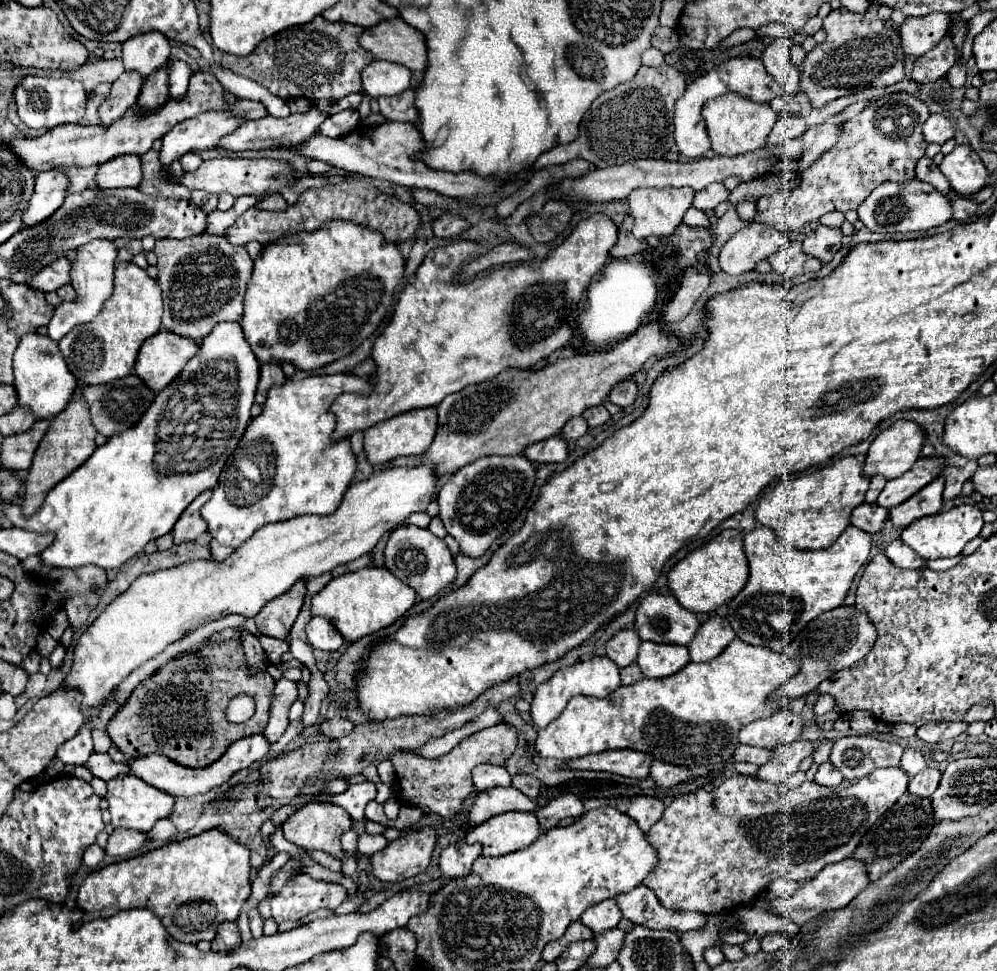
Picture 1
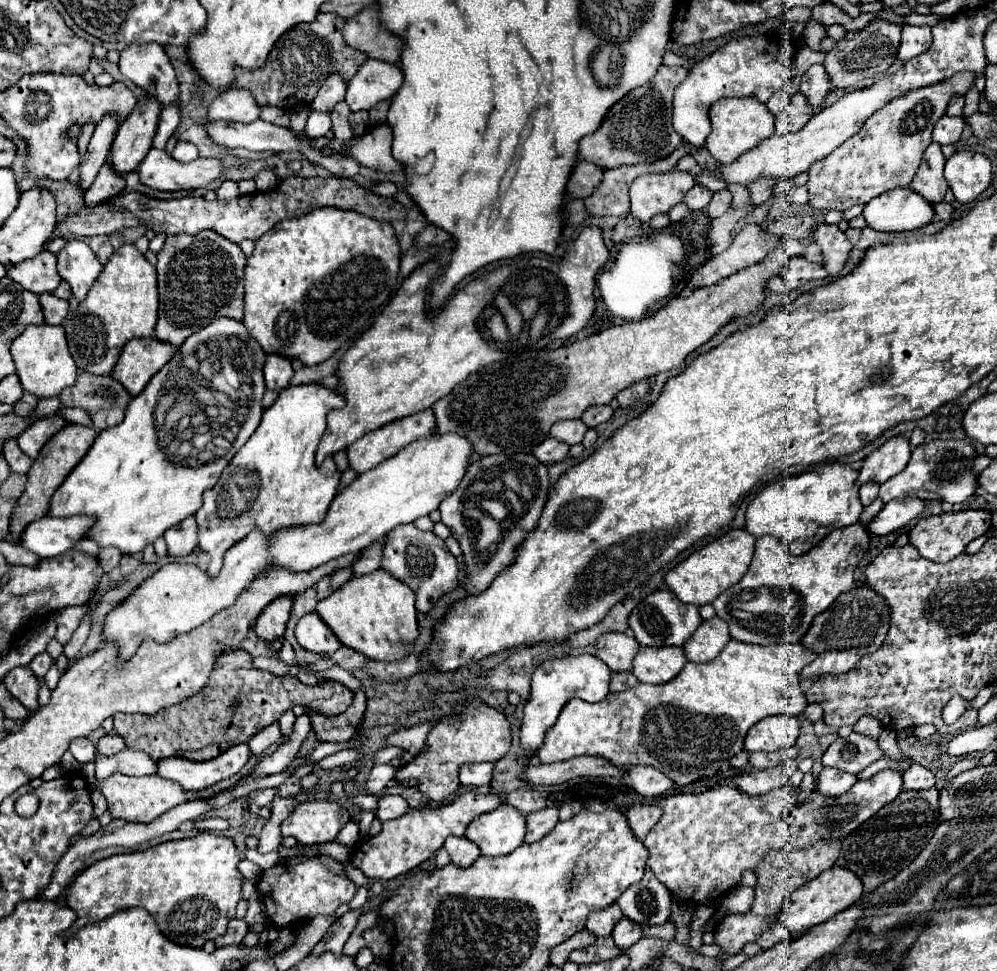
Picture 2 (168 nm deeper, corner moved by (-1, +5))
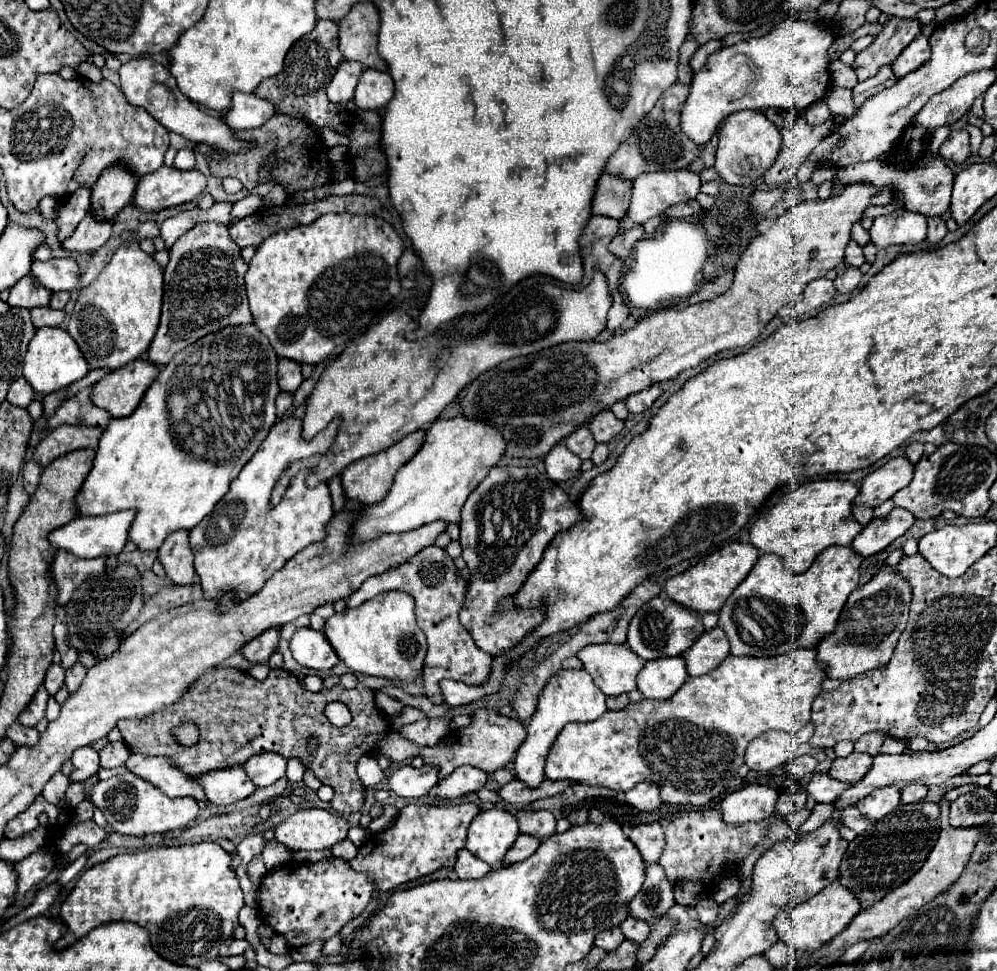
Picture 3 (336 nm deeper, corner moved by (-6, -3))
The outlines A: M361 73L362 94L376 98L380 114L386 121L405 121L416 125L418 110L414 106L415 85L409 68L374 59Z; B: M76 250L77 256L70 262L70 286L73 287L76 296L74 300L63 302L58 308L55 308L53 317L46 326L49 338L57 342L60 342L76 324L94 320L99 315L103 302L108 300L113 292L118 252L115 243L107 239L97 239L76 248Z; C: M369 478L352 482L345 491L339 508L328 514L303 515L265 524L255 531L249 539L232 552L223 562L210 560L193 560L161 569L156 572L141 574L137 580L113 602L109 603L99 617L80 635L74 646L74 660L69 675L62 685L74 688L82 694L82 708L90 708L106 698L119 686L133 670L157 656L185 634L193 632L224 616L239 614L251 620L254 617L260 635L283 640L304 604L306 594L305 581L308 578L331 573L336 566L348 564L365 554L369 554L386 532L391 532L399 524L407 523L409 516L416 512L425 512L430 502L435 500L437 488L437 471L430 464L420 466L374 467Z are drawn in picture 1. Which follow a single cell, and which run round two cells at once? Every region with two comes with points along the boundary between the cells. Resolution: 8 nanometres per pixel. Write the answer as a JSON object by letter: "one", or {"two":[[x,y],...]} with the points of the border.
{"A":{"two":[[413,85],[395,95],[381,95],[377,99]]},"B":"one","C":{"two":[[304,581],[299,579],[286,591],[270,599],[253,616]]}}

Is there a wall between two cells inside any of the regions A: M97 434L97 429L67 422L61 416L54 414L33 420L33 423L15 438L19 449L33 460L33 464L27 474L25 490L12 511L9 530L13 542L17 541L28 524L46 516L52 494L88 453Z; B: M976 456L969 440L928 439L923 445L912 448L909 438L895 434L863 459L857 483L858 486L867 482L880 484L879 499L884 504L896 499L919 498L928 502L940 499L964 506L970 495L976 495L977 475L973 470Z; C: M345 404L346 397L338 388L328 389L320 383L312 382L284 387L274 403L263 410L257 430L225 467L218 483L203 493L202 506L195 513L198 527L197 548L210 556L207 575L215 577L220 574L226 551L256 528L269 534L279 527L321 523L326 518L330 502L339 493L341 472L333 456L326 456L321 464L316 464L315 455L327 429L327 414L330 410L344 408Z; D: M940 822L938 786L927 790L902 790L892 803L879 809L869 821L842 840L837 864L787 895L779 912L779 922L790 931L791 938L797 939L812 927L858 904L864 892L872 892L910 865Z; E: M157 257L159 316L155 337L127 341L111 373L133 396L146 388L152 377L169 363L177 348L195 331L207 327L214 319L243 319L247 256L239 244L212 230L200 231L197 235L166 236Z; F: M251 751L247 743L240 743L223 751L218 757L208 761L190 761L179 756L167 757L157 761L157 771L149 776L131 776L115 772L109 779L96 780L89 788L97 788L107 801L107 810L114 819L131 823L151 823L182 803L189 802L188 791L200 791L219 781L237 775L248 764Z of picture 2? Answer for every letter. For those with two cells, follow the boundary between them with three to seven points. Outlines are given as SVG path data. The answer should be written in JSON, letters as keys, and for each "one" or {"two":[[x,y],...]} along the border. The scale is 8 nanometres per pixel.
{"A":{"two":[[66,421],[41,447],[34,460]]},"B":{"two":[[913,448],[905,467],[880,484]]},"C":"one","D":{"two":[[836,864],[851,870],[861,880],[865,891]]},"E":{"two":[[154,337],[172,342],[177,347]]},"F":{"two":[[156,774],[174,780],[186,791]]}}

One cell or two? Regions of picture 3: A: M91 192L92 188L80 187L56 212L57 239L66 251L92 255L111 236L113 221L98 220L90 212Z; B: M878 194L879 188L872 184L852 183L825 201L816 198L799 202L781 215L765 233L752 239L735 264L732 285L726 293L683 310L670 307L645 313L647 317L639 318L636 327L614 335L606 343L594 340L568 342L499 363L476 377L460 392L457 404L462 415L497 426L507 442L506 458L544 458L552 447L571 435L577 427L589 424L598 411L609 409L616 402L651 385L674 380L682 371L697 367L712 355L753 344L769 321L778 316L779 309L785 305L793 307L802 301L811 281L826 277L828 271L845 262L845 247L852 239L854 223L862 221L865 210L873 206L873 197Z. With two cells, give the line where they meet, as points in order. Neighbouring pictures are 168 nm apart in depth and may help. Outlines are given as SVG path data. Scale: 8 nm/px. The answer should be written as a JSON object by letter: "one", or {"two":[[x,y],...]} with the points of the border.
{"A":{"two":[[89,212],[75,227],[62,243]]},"B":"one"}

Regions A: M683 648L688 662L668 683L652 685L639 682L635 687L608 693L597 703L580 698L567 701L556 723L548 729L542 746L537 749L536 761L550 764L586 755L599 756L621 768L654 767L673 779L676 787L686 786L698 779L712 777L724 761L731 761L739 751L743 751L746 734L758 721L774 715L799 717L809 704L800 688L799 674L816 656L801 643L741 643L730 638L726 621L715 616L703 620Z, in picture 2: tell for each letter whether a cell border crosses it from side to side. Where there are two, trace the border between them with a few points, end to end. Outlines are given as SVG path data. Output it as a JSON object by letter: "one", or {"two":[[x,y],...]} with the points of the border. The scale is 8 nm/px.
{"A":{"two":[[731,639],[713,658],[701,663],[688,661]]}}

